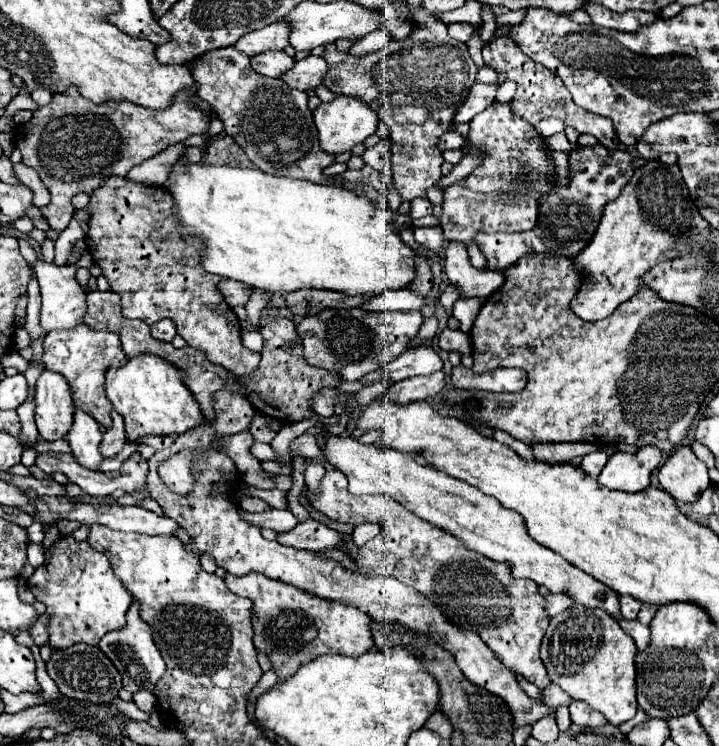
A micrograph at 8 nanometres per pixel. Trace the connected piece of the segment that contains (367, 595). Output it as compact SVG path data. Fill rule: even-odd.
M226 386L222 392L214 394L214 410L216 410L216 420L212 424L204 422L202 426L180 434L176 438L174 446L170 446L162 452L156 452L148 460L150 462L148 492L162 506L164 514L168 518L172 518L174 522L178 522L180 528L184 528L188 532L188 536L190 536L190 542L186 544L188 552L194 552L194 556L198 556L198 558L204 554L212 556L216 566L224 568L228 574L234 574L234 576L246 576L250 572L260 572L268 578L282 580L286 584L294 584L300 590L322 596L326 600L336 600L342 604L356 606L358 610L374 616L376 622L380 622L380 624L396 620L396 622L404 624L406 628L430 632L434 642L438 642L442 648L446 648L448 652L452 652L456 656L462 674L472 684L476 684L476 686L488 690L490 694L498 696L500 700L504 700L504 704L508 706L508 712L512 716L514 728L532 726L544 716L556 718L556 712L552 708L548 708L544 702L538 702L538 700L532 700L526 696L526 692L516 682L516 676L490 652L490 648L480 640L480 636L476 632L464 632L464 630L456 628L454 624L450 624L446 620L446 616L442 616L442 612L438 608L434 608L414 588L410 588L394 578L366 576L360 572L346 570L338 562L324 558L318 552L300 550L300 548L286 548L286 546L278 544L276 540L270 542L270 540L262 538L260 528L246 524L240 518L238 504L220 496L222 492L228 492L234 486L238 486L240 478L236 474L234 462L222 452L212 452L210 442L212 442L212 436L218 436L218 434L236 434L236 432L248 430L256 410L252 408L252 404L246 400L244 394L232 394L230 386ZM182 450L200 450L202 452L202 466L194 468L194 490L188 494L176 494L176 492L168 490L168 486L160 480L158 475L160 463Z

